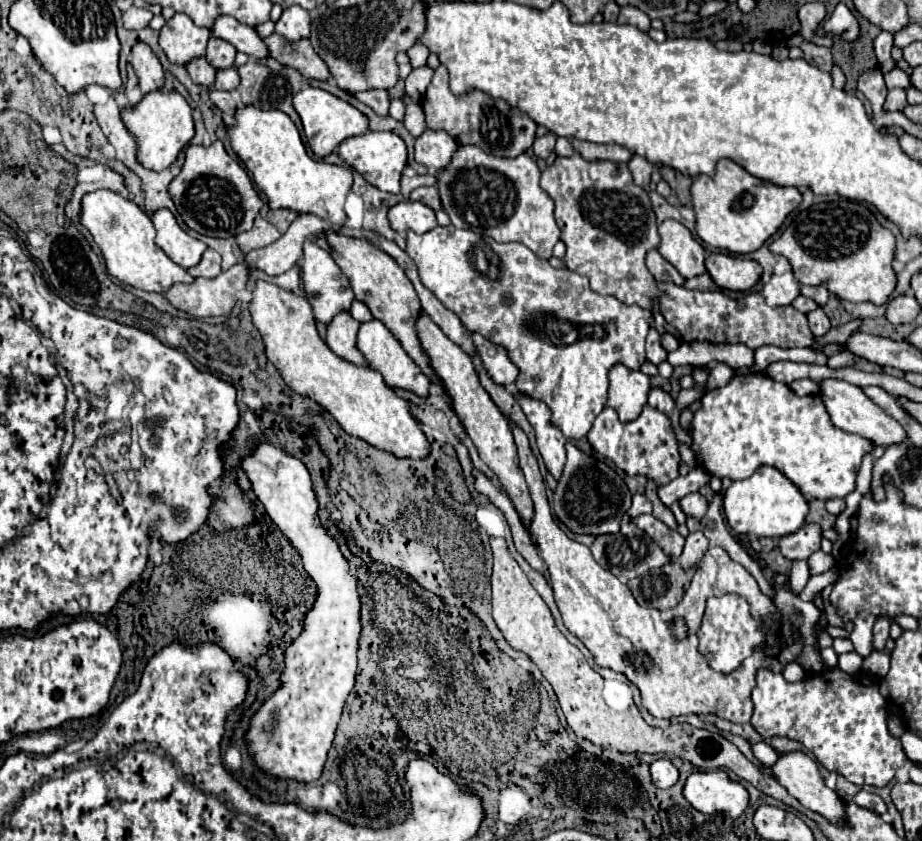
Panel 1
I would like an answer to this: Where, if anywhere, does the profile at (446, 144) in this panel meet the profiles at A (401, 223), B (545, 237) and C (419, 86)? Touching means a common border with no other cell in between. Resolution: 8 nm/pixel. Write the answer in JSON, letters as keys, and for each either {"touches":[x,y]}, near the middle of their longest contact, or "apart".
{"A":"apart","B":{"touches":[450,159]},"C":"apart"}

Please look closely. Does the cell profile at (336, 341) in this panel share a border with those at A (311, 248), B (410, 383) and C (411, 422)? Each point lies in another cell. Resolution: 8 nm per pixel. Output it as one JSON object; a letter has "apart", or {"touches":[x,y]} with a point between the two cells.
{"A":{"touches":[336,313]},"B":{"touches":[357,347]},"C":{"touches":[342,357]}}

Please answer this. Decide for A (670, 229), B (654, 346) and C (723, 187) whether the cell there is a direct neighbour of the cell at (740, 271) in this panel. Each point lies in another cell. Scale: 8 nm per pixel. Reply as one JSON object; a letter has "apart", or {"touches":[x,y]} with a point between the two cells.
{"A":{"touches":[704,263]},"B":"apart","C":{"touches":[735,254]}}

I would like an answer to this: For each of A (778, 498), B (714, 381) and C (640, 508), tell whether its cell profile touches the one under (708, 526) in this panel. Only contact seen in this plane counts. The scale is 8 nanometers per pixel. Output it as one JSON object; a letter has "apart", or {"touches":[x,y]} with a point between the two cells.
{"A":{"touches":[723,511]},"B":"apart","C":"apart"}

